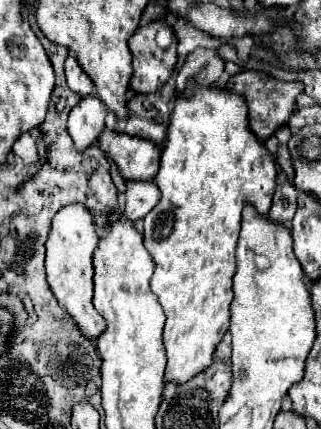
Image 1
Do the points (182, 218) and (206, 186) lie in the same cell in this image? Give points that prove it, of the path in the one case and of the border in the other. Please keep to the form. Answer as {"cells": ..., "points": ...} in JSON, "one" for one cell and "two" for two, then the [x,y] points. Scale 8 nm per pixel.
{"cells":"one","points":[[186,210]]}

